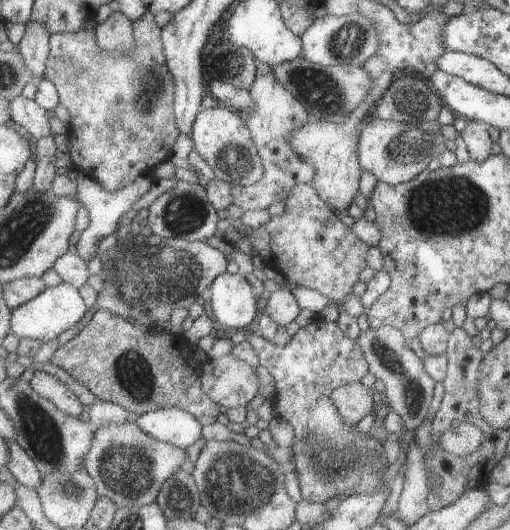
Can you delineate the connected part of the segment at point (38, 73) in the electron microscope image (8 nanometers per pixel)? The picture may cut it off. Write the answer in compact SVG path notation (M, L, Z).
M31 22L27 25L24 38L18 47L24 55L25 63L34 73L34 79L38 82L43 79L47 69L47 62L52 52L50 39L53 33L43 22Z

